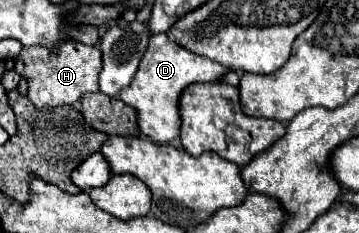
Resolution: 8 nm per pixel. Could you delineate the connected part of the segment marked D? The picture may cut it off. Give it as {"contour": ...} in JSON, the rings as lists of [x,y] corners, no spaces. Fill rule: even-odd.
{"contour":[[[159,33],[149,39],[147,51],[141,59],[135,79],[133,79],[131,87],[123,89],[119,99],[131,107],[137,107],[139,129],[143,135],[151,137],[157,143],[169,143],[179,135],[179,129],[181,129],[179,97],[181,97],[183,89],[187,85],[199,83],[199,81],[221,81],[225,73],[229,73],[227,67],[223,67],[207,57],[195,55],[195,53],[183,49],[181,45],[169,41],[165,33]]]}

